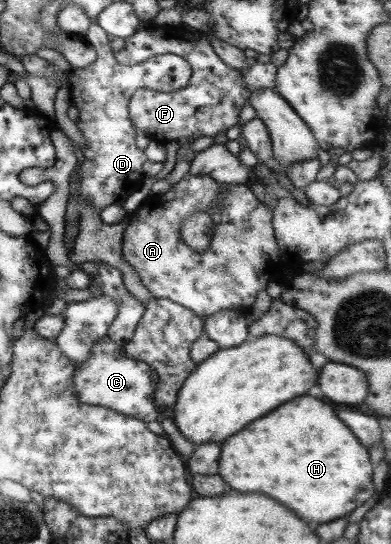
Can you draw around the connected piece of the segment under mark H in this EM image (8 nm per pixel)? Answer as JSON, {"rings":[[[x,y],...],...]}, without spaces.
{"rings":[[[301,395],[301,397],[293,397],[291,401],[279,405],[279,409],[271,411],[267,417],[261,417],[257,421],[251,421],[247,423],[239,433],[231,435],[224,439],[225,443],[221,443],[221,459],[219,459],[218,474],[221,479],[235,491],[241,491],[241,493],[263,493],[263,495],[269,495],[273,497],[275,501],[279,501],[281,505],[285,505],[287,509],[291,509],[299,519],[303,519],[305,523],[309,521],[315,521],[315,523],[327,523],[327,521],[333,521],[339,519],[340,517],[347,516],[356,507],[359,507],[364,501],[369,499],[374,494],[373,482],[371,482],[371,473],[373,473],[372,466],[374,465],[374,459],[371,459],[373,463],[369,463],[369,457],[367,457],[367,449],[361,447],[355,439],[355,435],[337,419],[337,415],[333,413],[333,409],[315,399],[315,397],[307,397],[307,395]]]}

